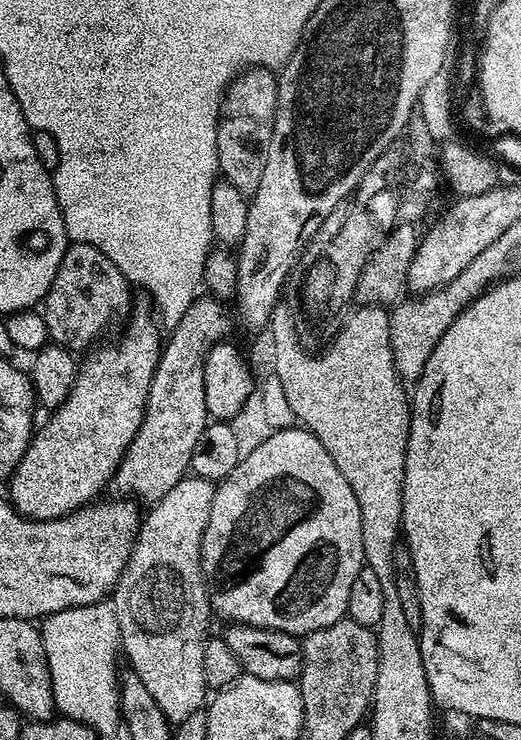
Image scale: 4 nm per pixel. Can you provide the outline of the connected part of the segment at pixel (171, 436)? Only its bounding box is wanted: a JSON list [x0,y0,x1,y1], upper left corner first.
[114,298,228,502]

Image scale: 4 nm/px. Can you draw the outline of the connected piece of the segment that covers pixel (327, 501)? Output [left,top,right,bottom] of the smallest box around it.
[200,426,366,638]

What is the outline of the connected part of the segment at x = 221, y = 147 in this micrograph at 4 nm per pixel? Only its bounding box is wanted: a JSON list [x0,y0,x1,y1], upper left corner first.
[216,70,278,194]

